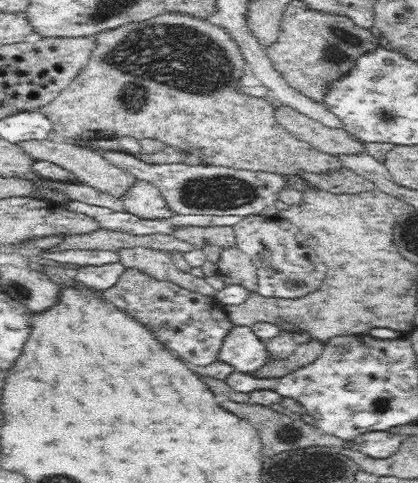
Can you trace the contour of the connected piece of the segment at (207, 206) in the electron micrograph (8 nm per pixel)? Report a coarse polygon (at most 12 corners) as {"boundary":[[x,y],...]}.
{"boundary":[[100,150],[148,181],[170,216],[259,215],[287,182],[218,165],[146,164]]}

